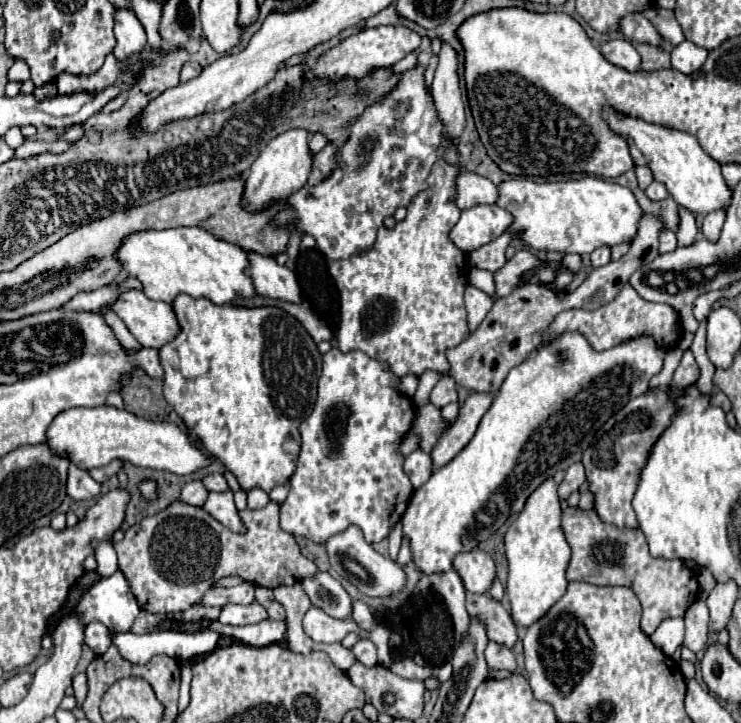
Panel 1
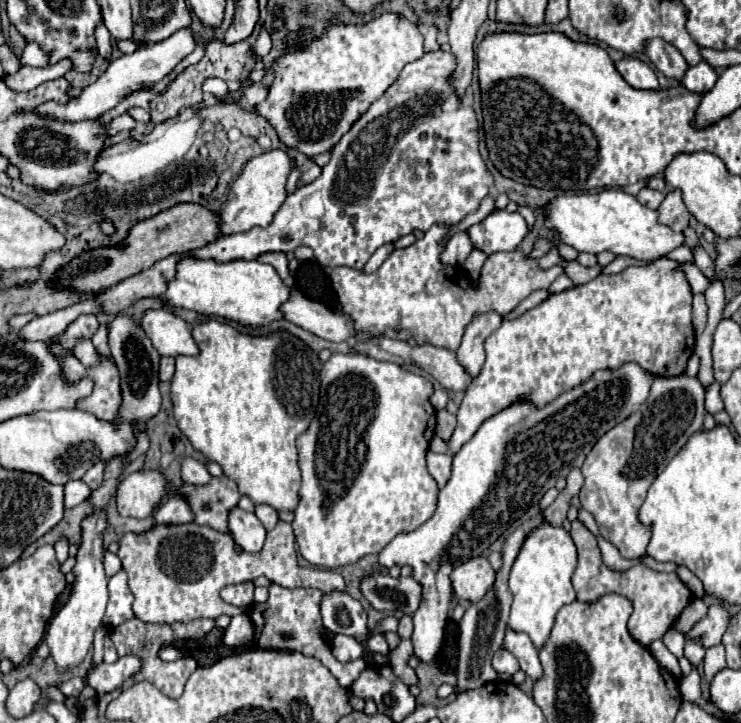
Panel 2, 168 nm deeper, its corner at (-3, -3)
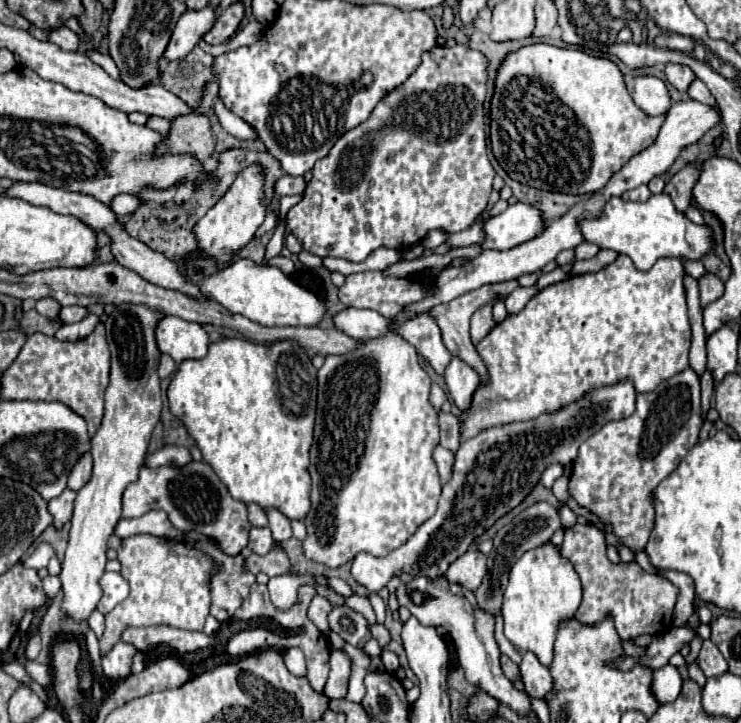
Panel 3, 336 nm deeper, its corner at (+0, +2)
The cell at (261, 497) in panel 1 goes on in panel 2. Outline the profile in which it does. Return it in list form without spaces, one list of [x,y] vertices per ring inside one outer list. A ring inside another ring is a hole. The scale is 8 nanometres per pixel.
[[[258,504],[254,514],[256,514],[258,520],[264,524],[266,530],[268,530],[268,528],[274,528],[276,522],[278,522],[278,512],[276,512],[272,506],[268,506],[268,504]]]

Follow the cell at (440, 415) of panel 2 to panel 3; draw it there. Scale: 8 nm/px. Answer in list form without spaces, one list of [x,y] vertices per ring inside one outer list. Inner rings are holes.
[[[439,413],[439,427],[441,427],[441,445],[445,449],[455,451],[459,447],[459,423],[457,417],[451,413]]]

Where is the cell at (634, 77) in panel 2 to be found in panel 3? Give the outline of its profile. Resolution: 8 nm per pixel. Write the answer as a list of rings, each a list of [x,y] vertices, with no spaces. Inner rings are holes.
[[[651,75],[629,77],[627,81],[629,95],[633,97],[635,105],[649,117],[665,115],[671,107],[671,97],[665,83]]]

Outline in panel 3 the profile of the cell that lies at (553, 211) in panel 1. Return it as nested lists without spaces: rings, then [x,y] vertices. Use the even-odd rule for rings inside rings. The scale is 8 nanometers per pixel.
[[[667,193],[651,195],[645,203],[625,203],[621,197],[613,197],[601,219],[581,221],[581,233],[585,241],[595,243],[601,249],[613,249],[629,255],[639,271],[647,271],[661,257],[677,257],[681,261],[699,261],[715,249],[713,229],[709,225],[697,225],[679,213]]]

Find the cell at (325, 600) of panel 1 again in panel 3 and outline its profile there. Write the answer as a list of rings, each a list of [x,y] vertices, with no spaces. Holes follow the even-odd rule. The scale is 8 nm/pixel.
[[[347,605],[335,607],[335,609],[329,613],[329,627],[331,627],[331,631],[335,631],[343,641],[351,643],[353,647],[363,647],[363,645],[371,639],[367,619],[365,619],[361,613],[349,609]]]

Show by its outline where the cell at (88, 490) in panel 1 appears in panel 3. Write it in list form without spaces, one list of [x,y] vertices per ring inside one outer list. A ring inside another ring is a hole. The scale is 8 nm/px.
[[[65,489],[57,499],[51,499],[49,501],[49,513],[53,515],[53,527],[55,529],[61,529],[71,519],[75,495],[77,495],[75,491]]]

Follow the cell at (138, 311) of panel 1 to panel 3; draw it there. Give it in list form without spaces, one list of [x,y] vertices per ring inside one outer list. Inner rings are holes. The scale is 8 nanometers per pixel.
[[[167,315],[157,325],[157,345],[161,353],[173,357],[175,363],[185,359],[203,359],[209,351],[209,335],[199,323],[189,323]]]

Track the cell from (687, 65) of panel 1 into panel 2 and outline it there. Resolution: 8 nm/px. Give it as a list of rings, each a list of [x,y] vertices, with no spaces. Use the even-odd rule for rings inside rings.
[[[698,62],[696,66],[688,66],[684,78],[682,78],[682,84],[690,90],[690,92],[708,92],[714,88],[718,80],[718,70],[708,64],[708,62]]]

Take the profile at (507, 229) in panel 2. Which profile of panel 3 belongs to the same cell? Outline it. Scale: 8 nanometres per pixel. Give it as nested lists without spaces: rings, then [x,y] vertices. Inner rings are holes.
[[[531,203],[509,205],[501,215],[487,219],[483,249],[507,251],[545,231],[543,211]]]

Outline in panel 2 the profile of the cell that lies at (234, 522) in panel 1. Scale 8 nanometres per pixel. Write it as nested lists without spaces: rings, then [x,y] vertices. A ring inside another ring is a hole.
[[[232,508],[228,514],[228,528],[232,538],[236,540],[236,544],[246,550],[246,552],[258,552],[264,544],[264,536],[266,536],[266,528],[260,524],[260,520],[250,514],[244,512],[242,508]]]

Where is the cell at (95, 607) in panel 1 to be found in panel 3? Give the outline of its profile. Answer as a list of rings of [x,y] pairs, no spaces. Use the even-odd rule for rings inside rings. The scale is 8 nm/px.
[[[105,571],[99,579],[99,585],[103,589],[103,597],[97,605],[97,609],[107,615],[117,603],[121,603],[123,599],[127,599],[129,595],[129,585],[125,583],[125,579],[119,575],[119,573],[109,573]]]

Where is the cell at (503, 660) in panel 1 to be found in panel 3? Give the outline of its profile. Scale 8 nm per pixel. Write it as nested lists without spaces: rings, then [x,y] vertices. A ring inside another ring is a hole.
[[[501,655],[501,667],[503,667],[503,673],[505,673],[507,679],[517,681],[517,679],[521,677],[521,673],[519,673],[519,665],[513,663],[513,661],[511,661],[509,657],[505,657],[505,655]]]

